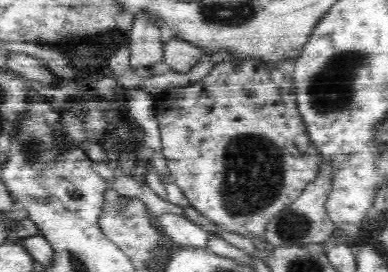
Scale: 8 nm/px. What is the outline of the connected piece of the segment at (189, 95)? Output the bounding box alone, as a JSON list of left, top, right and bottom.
[155,54,322,238]

